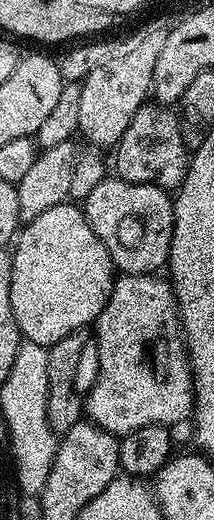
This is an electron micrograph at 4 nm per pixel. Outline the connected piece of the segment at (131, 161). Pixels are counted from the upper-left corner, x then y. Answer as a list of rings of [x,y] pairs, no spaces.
[[[156,103],[143,104],[136,111],[128,131],[119,139],[114,153],[114,169],[119,178],[137,185],[158,185],[167,191],[177,190],[186,178],[188,148],[181,139],[182,123],[177,112]]]

